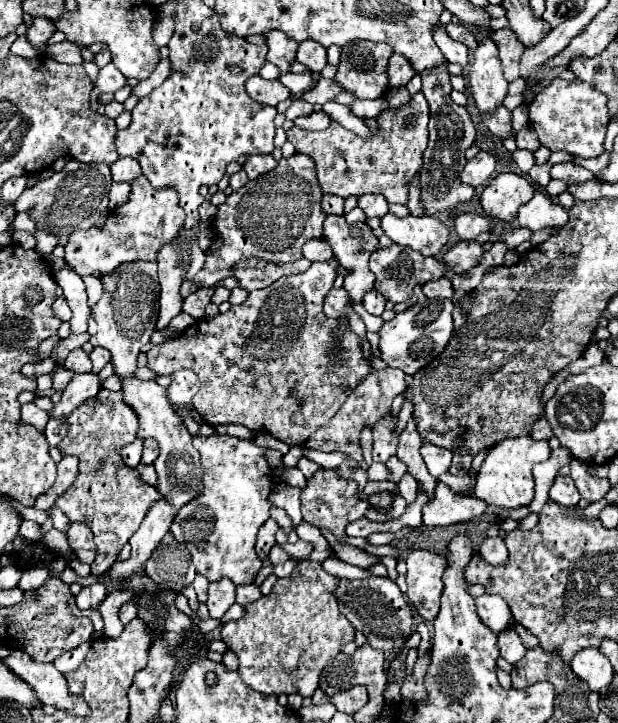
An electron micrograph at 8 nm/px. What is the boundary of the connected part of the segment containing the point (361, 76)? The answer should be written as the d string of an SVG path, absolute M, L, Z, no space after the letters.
M368 40L348 42L342 48L340 66L334 76L334 82L344 90L350 92L354 98L368 98L376 100L388 92L388 58L392 56L392 48L388 44L376 44Z

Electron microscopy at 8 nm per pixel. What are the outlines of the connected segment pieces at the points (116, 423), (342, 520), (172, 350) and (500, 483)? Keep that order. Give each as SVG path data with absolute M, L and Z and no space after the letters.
M100 390L96 398L90 398L88 402L84 402L84 406L76 408L66 418L66 422L68 422L68 432L62 442L62 452L74 454L80 460L80 464L78 464L78 476L76 476L74 484L56 500L56 506L70 518L70 522L86 522L90 526L90 530L94 534L94 542L96 542L96 560L94 560L94 564L90 564L90 568L92 568L94 576L100 576L104 570L110 568L110 564L116 560L122 546L138 530L148 508L156 500L160 500L160 492L156 488L144 484L140 480L138 472L124 466L124 462L120 458L120 448L130 444L136 438L136 426L138 426L136 414L132 414L132 410L128 410L128 406L124 406L120 392Z
M322 470L322 472L316 472L314 478L308 480L308 486L302 490L302 518L318 528L328 528L332 530L332 534L338 538L338 542L346 542L346 534L344 534L344 528L348 522L352 520L358 520L358 518L364 518L366 510L370 508L368 500L366 498L358 498L356 496L358 492L358 484L352 482L352 480L340 480L336 476L336 470Z
M312 262L310 270L280 278L268 288L254 290L248 294L246 302L232 306L226 314L218 314L210 320L200 320L178 334L178 338L154 346L146 352L148 368L158 375L170 376L176 370L188 368L192 370L202 386L194 396L192 404L206 424L242 424L256 432L270 432L280 442L288 446L304 444L312 430L318 430L336 410L344 404L344 398L352 392L352 386L368 374L370 366L362 354L362 338L358 334L350 334L350 358L338 358L334 368L328 368L332 354L336 350L336 330L340 322L336 318L328 318L322 312L322 302L328 290L334 284L338 262Z
M518 436L518 438L504 438L496 446L492 446L486 454L486 460L482 462L482 468L478 472L478 480L474 486L474 496L482 498L490 506L498 508L520 508L528 506L534 498L534 478L532 478L532 466L538 462L544 462L550 458L550 446L546 440L536 442L530 436Z

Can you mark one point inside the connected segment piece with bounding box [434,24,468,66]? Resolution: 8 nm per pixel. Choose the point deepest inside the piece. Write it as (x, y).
(454, 51)

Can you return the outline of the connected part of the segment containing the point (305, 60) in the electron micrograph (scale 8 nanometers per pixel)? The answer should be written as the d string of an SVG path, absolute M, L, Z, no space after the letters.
M312 40L302 42L296 52L296 62L304 64L312 72L320 72L326 66L326 48Z

